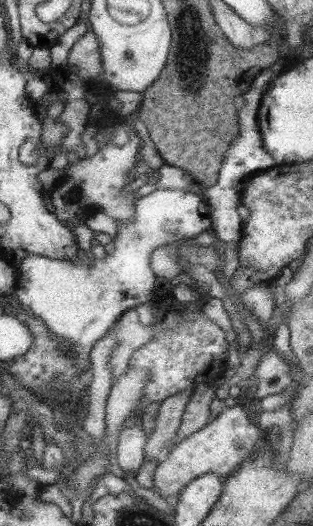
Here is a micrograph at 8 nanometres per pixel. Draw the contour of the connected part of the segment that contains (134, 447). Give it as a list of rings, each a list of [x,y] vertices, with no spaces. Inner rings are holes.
[[[142,424],[131,428],[123,428],[119,431],[116,447],[117,464],[122,474],[136,475],[143,462],[146,440]]]

